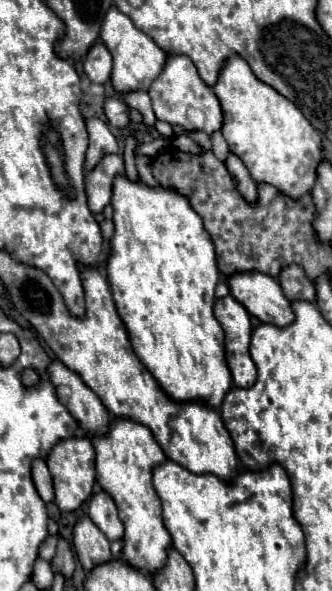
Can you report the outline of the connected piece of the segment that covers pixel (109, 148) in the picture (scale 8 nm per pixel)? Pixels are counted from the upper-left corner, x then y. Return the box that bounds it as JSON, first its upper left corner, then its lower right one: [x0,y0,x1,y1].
[85,118,117,172]

